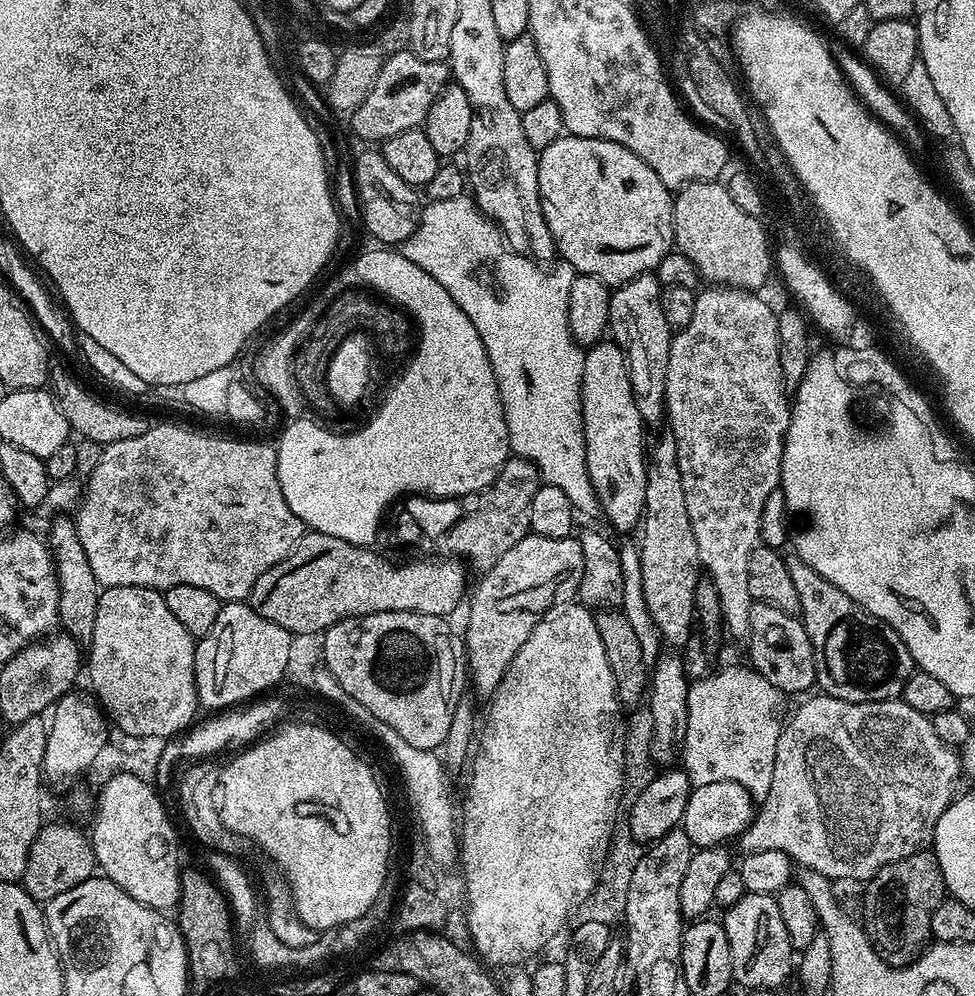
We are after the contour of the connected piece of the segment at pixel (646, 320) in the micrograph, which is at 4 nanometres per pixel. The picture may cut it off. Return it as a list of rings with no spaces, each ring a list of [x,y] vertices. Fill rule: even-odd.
[[[656,274],[639,276],[630,282],[619,285],[609,298],[609,320],[611,339],[618,345],[624,355],[628,357],[628,373],[630,386],[634,390],[634,406],[638,406],[638,414],[644,419],[645,425],[663,425],[666,420],[664,399],[666,398],[666,366],[670,358],[670,346],[674,330],[666,322],[662,314],[661,282]]]

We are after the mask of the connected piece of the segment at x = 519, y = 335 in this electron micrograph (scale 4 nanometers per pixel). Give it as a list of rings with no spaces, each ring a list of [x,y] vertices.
[[[468,194],[425,203],[420,224],[412,237],[404,241],[402,251],[414,266],[422,266],[430,278],[438,278],[439,284],[446,286],[446,294],[450,294],[450,298],[462,306],[466,318],[474,322],[474,330],[478,330],[478,338],[482,338],[482,346],[486,346],[498,382],[509,449],[517,457],[531,460],[540,471],[543,483],[563,490],[577,513],[597,515],[598,501],[586,466],[584,419],[580,413],[580,375],[585,349],[572,337],[567,314],[570,286],[578,275],[576,269],[560,262],[552,266],[557,268],[547,272],[544,269],[547,267],[529,256],[512,251],[499,226],[480,211],[475,199]]]

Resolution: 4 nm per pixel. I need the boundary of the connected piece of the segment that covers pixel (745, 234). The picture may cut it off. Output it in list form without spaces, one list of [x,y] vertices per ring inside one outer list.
[[[695,180],[692,184],[685,184],[683,188],[675,193],[672,202],[672,235],[675,247],[694,264],[696,271],[699,273],[699,279],[712,286],[731,286],[739,289],[760,290],[760,287],[767,282],[768,275],[773,275],[774,252],[770,247],[770,240],[768,244],[768,236],[764,233],[764,228],[760,223],[761,221],[757,217],[746,214],[746,210],[742,210],[742,206],[738,206],[738,202],[734,202],[734,198],[730,198],[727,187],[716,180]]]

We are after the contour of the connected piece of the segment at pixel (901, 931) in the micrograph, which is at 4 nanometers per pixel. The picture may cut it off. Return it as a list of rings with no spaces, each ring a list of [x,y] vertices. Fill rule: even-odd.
[[[921,850],[879,868],[863,885],[862,927],[874,950],[895,968],[905,968],[918,959],[932,940],[934,910],[946,898],[942,870],[931,851]]]

